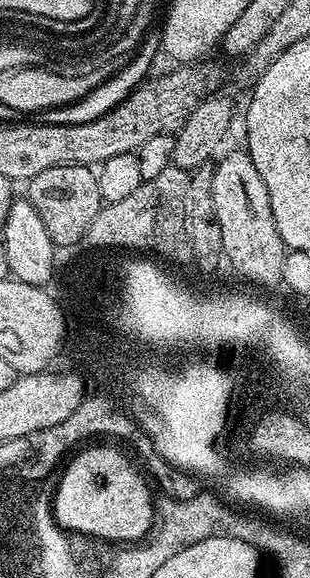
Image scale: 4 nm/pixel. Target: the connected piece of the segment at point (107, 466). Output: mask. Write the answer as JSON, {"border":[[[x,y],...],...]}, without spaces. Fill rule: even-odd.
{"border":[[[84,449],[64,469],[60,485],[54,489],[54,514],[57,526],[89,538],[105,537],[108,543],[130,543],[149,536],[154,525],[154,497],[136,469],[116,449]]]}

